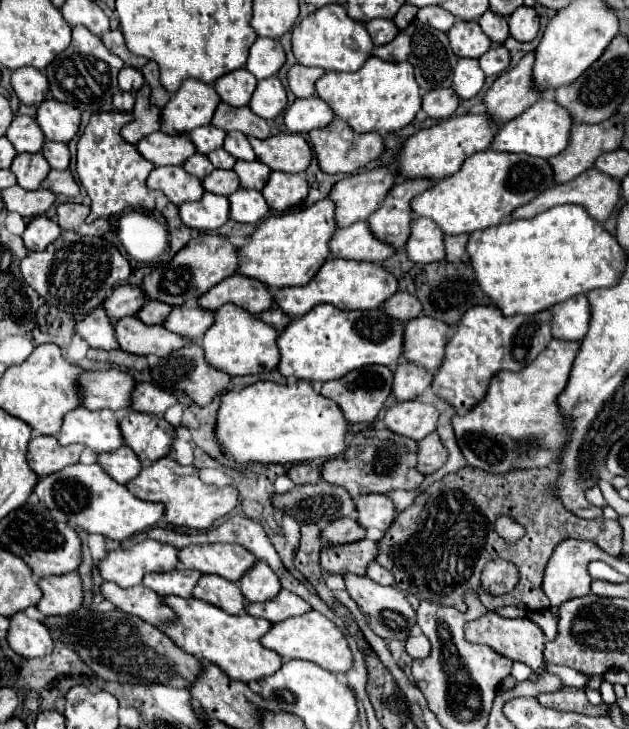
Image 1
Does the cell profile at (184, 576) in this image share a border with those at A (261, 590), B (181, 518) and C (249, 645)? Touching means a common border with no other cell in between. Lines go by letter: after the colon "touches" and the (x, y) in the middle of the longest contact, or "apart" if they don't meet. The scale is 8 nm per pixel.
A: apart
B: apart
C: touches (178, 596)

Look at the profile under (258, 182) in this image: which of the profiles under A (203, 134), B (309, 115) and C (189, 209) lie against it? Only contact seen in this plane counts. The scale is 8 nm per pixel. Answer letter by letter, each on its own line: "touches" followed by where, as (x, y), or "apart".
A: apart
B: apart
C: apart

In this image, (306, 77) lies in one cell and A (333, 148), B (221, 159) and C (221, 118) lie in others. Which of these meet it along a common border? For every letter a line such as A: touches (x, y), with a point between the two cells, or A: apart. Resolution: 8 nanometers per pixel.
A: apart
B: apart
C: apart

